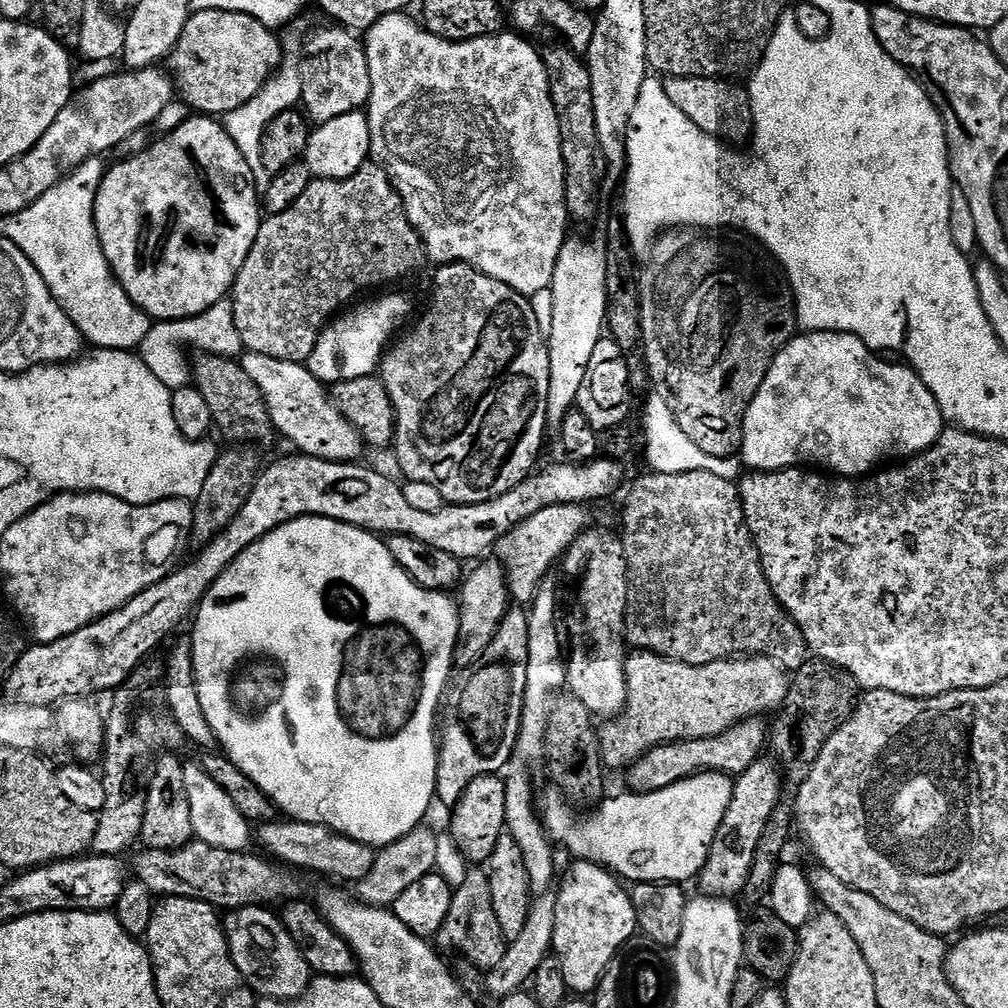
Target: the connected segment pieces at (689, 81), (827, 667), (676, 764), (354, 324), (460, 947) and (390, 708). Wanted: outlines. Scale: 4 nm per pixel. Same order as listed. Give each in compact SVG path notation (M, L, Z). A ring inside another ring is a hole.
M670 76L664 80L664 93L674 106L678 106L678 110L682 110L682 114L690 118L690 122L698 126L698 130L723 138L729 145L744 146L754 131L752 103L747 91L736 84L739 83L715 76Z
M819 657L808 659L797 672L793 673L788 697L780 715L774 719L774 728L770 730L768 740L769 749L773 750L773 757L777 760L784 776L784 788L780 792L778 805L770 814L770 820L763 828L762 838L759 839L758 849L755 851L754 862L747 884L740 895L743 909L757 909L761 900L771 892L771 886L776 876L778 863L784 848L790 838L795 823L797 796L806 778L813 770L814 762L821 756L826 742L852 716L859 703L860 687L856 679L843 668L834 667Z
M760 718L744 720L730 730L720 732L714 738L705 740L679 740L673 744L663 744L651 748L642 758L638 758L627 769L627 786L633 793L652 792L672 786L682 779L696 776L700 772L720 772L730 777L741 776L755 760L761 759L766 748L766 726Z
M388 290L383 294L373 295L376 296L373 300L368 300L365 304L357 303L341 311L324 327L306 361L306 367L314 374L314 378L318 378L325 386L331 386L341 384L344 380L373 375L379 369L386 349L401 331L400 323L412 312L411 302L396 291L400 290Z
M480 866L469 867L465 882L452 893L450 914L446 914L446 922L442 922L442 930L438 937L439 947L453 948L454 951L461 952L474 967L489 970L502 961L509 943L502 934L502 925L499 924L498 917L494 915L494 901L490 894L490 878L487 871Z
M303 516L297 520L286 522L282 526L275 528L270 534L266 534L258 542L254 542L231 566L226 568L216 581L214 586L200 601L194 612L196 625L192 628L190 639L192 641L192 653L194 654L194 674L196 675L196 685L198 686L198 700L202 702L202 710L206 713L206 720L210 722L210 728L216 735L216 743L222 749L223 755L227 756L230 763L233 763L238 770L249 776L250 781L260 787L265 795L272 800L272 803L287 819L301 820L307 824L325 824L327 828L332 828L344 836L354 838L358 842L368 844L371 848L382 849L388 844L398 842L406 834L413 832L415 828L421 827L425 823L424 815L428 812L428 807L436 800L436 758L438 755L438 708L432 705L432 700L428 696L436 695L443 697L449 691L450 683L448 679L454 673L454 661L456 659L456 643L460 637L460 609L455 599L451 600L448 592L431 592L422 586L418 586L410 577L404 573L402 566L394 562L390 554L387 543L379 535L373 534L363 528L356 528L353 524L343 524L337 520L331 520L325 516Z

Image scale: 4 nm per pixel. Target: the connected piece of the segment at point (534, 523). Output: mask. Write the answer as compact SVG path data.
M556 504L538 511L500 539L498 552L501 552L499 555L508 574L509 595L517 605L531 605L548 570L555 562L557 565L569 546L584 531L587 525L585 512L587 511L581 505Z

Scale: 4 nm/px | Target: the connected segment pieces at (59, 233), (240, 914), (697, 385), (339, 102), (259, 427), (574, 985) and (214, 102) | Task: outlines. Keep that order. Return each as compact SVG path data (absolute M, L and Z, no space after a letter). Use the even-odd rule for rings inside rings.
M92 157L72 169L63 179L30 206L26 206L20 213L14 213L3 221L2 235L10 238L26 258L42 274L46 286L52 291L53 298L62 306L62 310L74 322L81 337L93 345L93 349L113 348L130 352L139 349L143 339L150 333L154 321L128 297L126 290L116 280L112 268L106 262L106 254L98 242L98 230L94 222L94 206L97 192L101 186L106 166L99 157Z
M267 907L242 908L229 911L223 921L228 938L228 949L234 966L244 975L257 997L269 1000L297 1000L308 991L314 980L312 968L306 962L304 949L290 938L275 911Z
M677 228L669 230L652 245L647 253L648 265L643 265L638 276L640 290L640 339L642 341L642 360L646 365L647 375L656 383L655 391L667 400L682 434L698 446L706 454L714 458L726 458L737 455L740 443L744 437L744 415L750 402L758 394L774 358L797 335L796 309L792 299L792 289L788 287L787 279L779 271L778 265L761 245L751 238L742 238L736 230L709 230L707 228Z
M343 26L320 28L304 44L304 57L300 60L300 99L307 119L319 126L333 121L338 115L361 111L370 98L369 70L366 66L363 43L356 40Z
M200 354L191 361L191 379L194 387L206 398L215 431L221 432L228 442L240 446L261 446L274 437L272 419L266 402L250 374L246 374L243 363L222 356Z
M573 859L571 861L572 865L568 868L568 873L563 876L559 881L560 890L555 893L557 906L556 913L554 914L554 932L553 932L553 940L551 951L555 953L555 955L560 957L560 961L562 962L562 970L564 971L564 977L566 978L566 986L568 987L569 993L572 994L592 994L595 993L596 988L600 984L600 979L604 976L604 971L608 969L610 966L610 962L612 960L617 959L621 955L620 947L623 946L624 943L627 942L628 939L631 938L632 935L637 935L638 925L636 922L636 915L634 914L634 906L632 905L632 897L630 895L629 889L625 887L623 883L611 871L606 867L601 867L599 864L592 863L589 860L579 860Z
M230 10L193 11L185 24L185 29L182 30L181 37L178 38L176 48L173 49L171 55L166 60L166 68L174 81L175 87L178 89L179 99L187 104L193 113L213 118L223 118L228 113L246 106L246 102L250 102L250 98L254 98L254 94L258 94L258 90L262 90L265 84L273 79L274 73L277 71L275 68L280 64L280 40L276 36L279 35L273 29L267 28L265 24L258 22L258 18L254 18L245 12L231 12Z

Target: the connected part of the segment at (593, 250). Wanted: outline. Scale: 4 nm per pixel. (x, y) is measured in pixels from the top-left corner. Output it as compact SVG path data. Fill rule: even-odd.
M603 235L596 236L593 240L572 240L565 239L562 250L558 254L558 262L554 270L554 278L552 279L551 293L552 302L550 305L550 321L552 325L547 325L546 339L548 342L548 353L550 354L550 394L548 395L548 422L549 425L559 426L563 422L563 418L574 405L579 401L580 391L582 390L582 382L586 378L586 370L590 366L590 357L594 354L594 346L598 346L598 342L605 335L606 321L608 319L608 291L606 290L606 258L608 257L608 241Z

